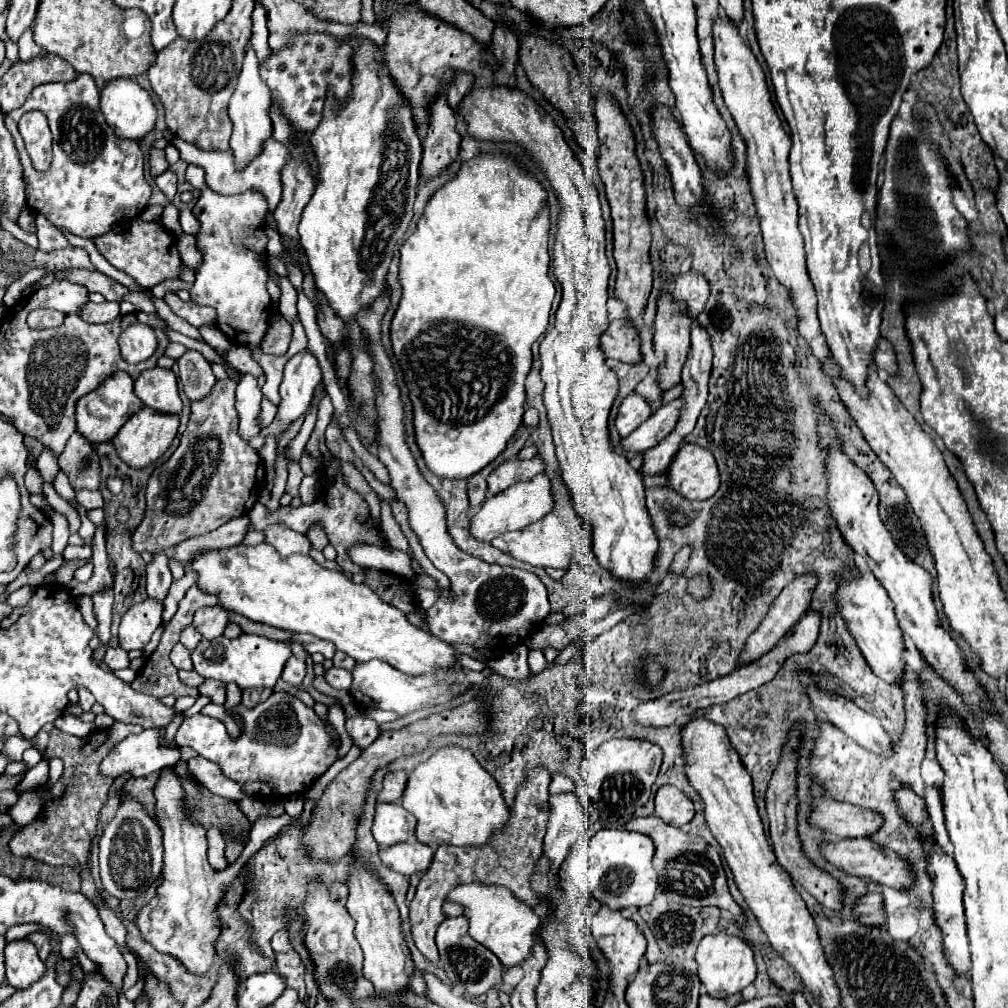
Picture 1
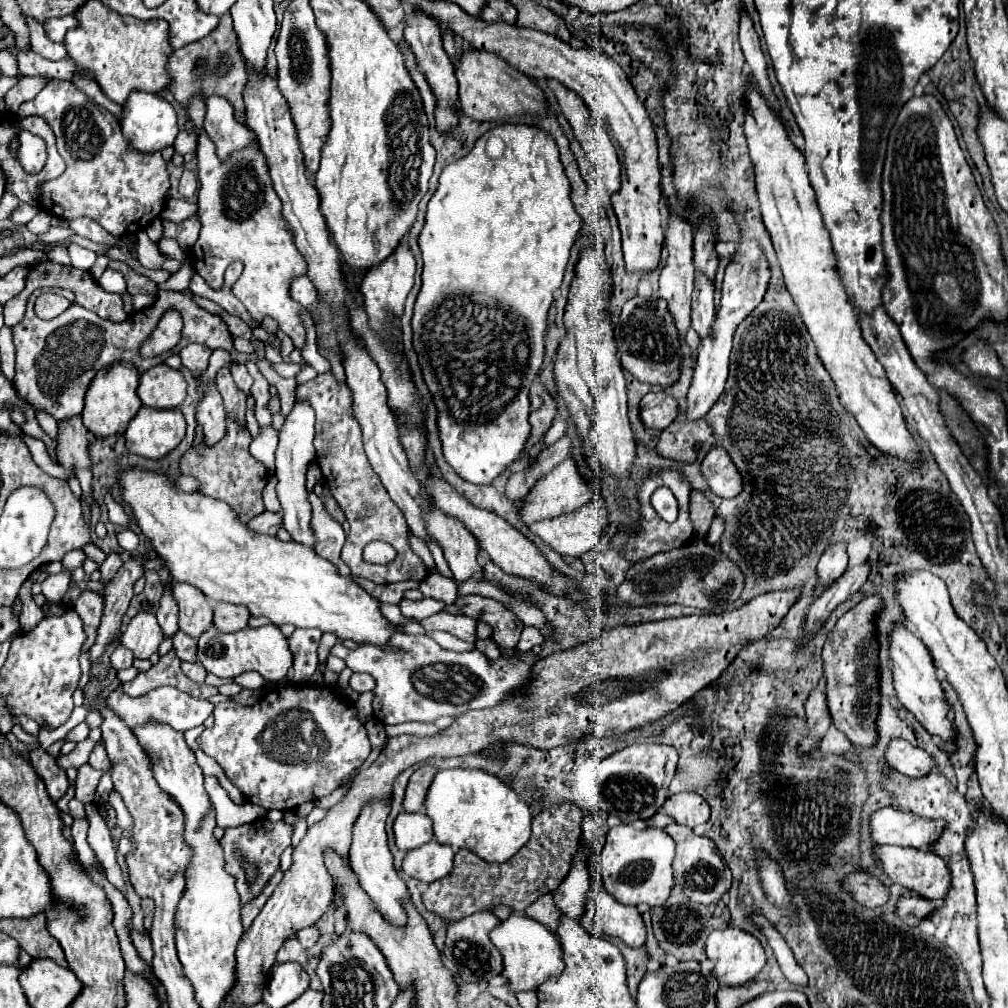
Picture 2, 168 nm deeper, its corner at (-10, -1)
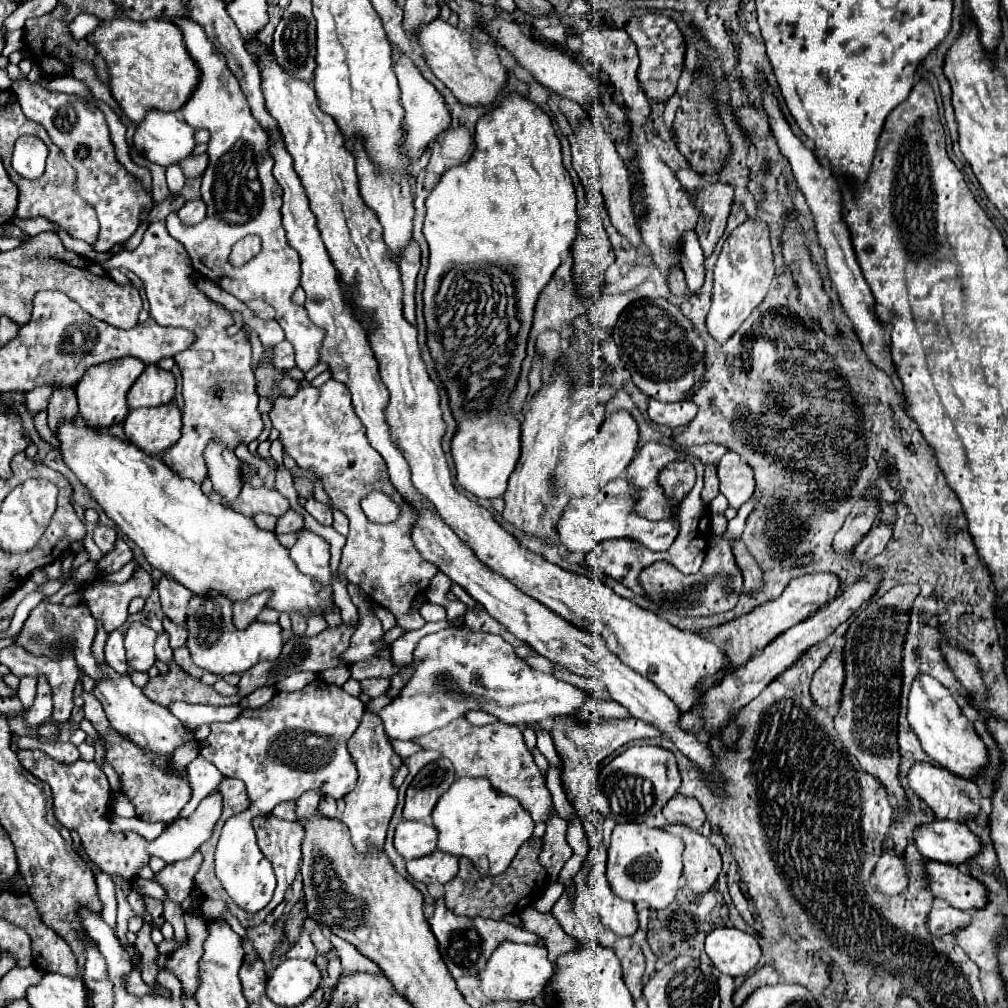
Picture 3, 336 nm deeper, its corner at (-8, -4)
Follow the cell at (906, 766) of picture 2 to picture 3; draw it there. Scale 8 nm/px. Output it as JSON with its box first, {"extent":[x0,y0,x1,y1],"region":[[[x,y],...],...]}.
{"extent":[909,762,981,822],"region":[[[925,762],[915,764],[909,772],[909,786],[917,792],[917,796],[921,800],[925,800],[925,804],[935,812],[935,816],[939,820],[965,822],[965,820],[977,818],[977,814],[981,812],[981,794],[977,794],[977,784],[957,778],[951,772],[947,772],[945,768],[931,766]]]}

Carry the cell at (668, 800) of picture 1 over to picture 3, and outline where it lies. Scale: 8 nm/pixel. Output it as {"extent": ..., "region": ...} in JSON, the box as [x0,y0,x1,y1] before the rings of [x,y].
{"extent":[663,794,705,830],"region":[[[675,794],[663,808],[663,816],[669,824],[683,824],[691,830],[699,830],[705,822],[705,812],[697,800]]]}

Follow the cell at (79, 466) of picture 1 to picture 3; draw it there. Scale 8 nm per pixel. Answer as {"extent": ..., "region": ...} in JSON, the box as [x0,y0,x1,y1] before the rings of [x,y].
{"extent":[49,388,77,430],"region":[[[55,388],[49,398],[49,428],[53,430],[61,420],[77,416],[75,388]]]}

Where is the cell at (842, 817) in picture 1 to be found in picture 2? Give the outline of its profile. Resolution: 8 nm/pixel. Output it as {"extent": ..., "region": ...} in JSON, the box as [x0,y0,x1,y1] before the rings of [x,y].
{"extent":[871,807,943,847],"region":[[[883,807],[871,813],[871,839],[879,845],[901,845],[901,847],[929,847],[943,829],[943,821],[931,821],[915,813]]]}

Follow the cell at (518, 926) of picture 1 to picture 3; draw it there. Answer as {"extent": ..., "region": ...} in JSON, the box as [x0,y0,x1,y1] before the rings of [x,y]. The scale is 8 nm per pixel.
{"extent":[477,942,553,1000],"region":[[[503,942],[493,956],[487,960],[485,968],[477,974],[479,988],[489,1000],[531,1000],[541,994],[545,982],[551,978],[553,966],[547,960],[547,948],[531,944]]]}

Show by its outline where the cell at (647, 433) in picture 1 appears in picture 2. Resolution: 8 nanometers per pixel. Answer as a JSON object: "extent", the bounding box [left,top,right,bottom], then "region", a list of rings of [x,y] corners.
{"extent":[687,241,771,421],"region":[[[749,241],[741,243],[733,261],[725,269],[723,297],[721,297],[721,305],[717,311],[717,319],[713,323],[713,333],[711,337],[703,339],[699,347],[699,359],[697,359],[693,381],[687,393],[687,421],[695,421],[703,417],[713,407],[713,403],[719,399],[719,395],[723,393],[727,373],[729,373],[729,353],[731,353],[731,339],[733,339],[735,327],[761,303],[767,291],[769,277],[771,277],[771,271],[769,271],[767,259],[761,253],[761,249]]]}

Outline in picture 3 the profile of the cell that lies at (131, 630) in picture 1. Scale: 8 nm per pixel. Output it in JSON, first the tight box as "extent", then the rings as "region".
{"extent":[125,624,157,672],"region":[[[131,624],[131,628],[125,634],[125,650],[127,650],[127,664],[129,670],[137,672],[149,672],[149,668],[155,664],[155,644],[157,634],[143,624]]]}

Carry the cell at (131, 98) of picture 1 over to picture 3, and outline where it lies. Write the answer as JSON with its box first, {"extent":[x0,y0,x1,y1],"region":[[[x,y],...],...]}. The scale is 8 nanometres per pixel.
{"extent":[133,112,195,168],"region":[[[149,112],[133,136],[135,150],[163,168],[189,158],[195,148],[195,128],[171,112]]]}

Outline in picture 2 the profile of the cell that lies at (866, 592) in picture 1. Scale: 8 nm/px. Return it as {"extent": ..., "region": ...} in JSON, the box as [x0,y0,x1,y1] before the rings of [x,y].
{"extent":[889,623,955,751],"region":[[[893,623],[893,631],[889,635],[889,659],[891,659],[891,671],[893,671],[893,685],[905,709],[909,709],[931,735],[943,737],[945,741],[943,749],[951,751],[953,747],[951,737],[955,735],[955,731],[953,731],[951,719],[947,717],[949,707],[947,707],[947,699],[943,695],[941,683],[935,677],[933,659],[927,647],[923,645],[923,641],[905,623]]]}

